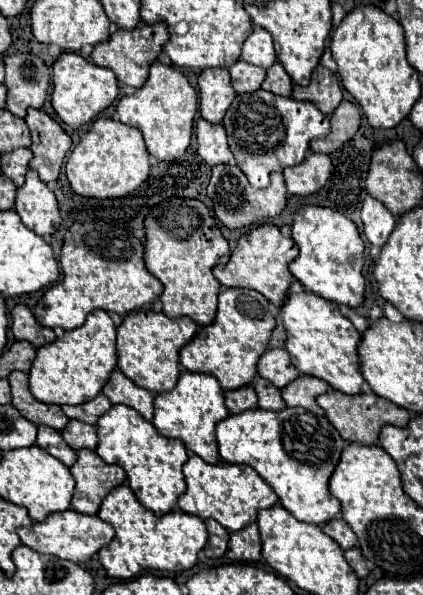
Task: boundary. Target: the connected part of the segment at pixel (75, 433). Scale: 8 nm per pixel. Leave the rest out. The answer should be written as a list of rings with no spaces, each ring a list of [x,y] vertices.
[[[69,419],[67,427],[61,431],[61,437],[75,451],[79,451],[83,447],[85,449],[95,449],[97,447],[97,429],[95,429],[95,425],[79,423],[77,419]]]

